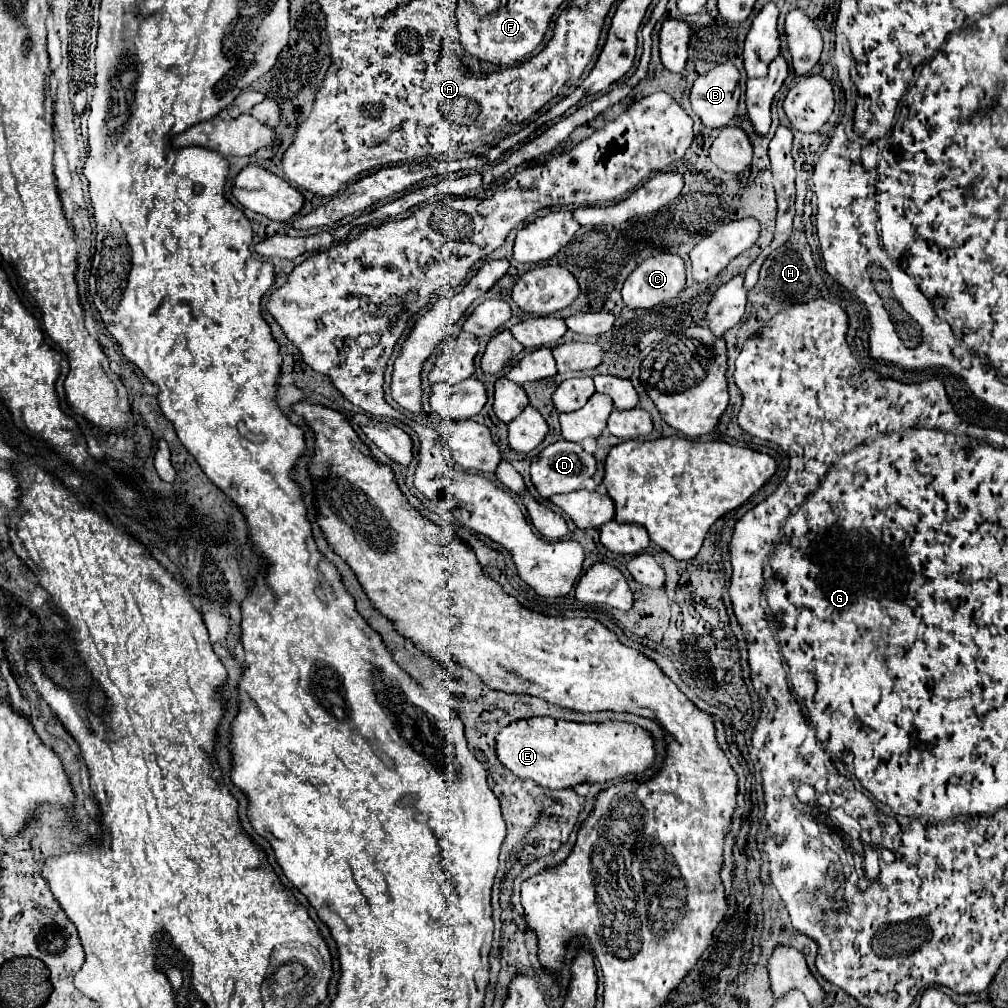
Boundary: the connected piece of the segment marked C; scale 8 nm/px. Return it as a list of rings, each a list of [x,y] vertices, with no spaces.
[[[660,253],[660,255],[654,255],[646,261],[642,261],[630,275],[628,279],[624,281],[624,287],[622,287],[622,299],[624,299],[624,305],[628,309],[652,309],[664,301],[670,301],[674,299],[680,291],[686,289],[686,267],[684,267],[684,261],[676,255],[670,255],[670,253]]]

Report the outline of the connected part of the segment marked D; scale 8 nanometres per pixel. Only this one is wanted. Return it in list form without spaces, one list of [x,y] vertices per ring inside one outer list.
[[[560,439],[552,445],[548,445],[534,461],[532,461],[532,469],[530,469],[530,475],[532,475],[532,483],[534,487],[538,489],[538,493],[548,499],[550,495],[556,495],[556,493],[570,493],[570,491],[576,491],[582,487],[582,483],[586,479],[590,479],[592,475],[596,473],[596,459],[592,455],[588,455],[582,445],[576,445],[572,441],[566,441],[566,439]]]

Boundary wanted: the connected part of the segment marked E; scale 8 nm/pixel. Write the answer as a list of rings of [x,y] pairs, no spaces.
[[[532,717],[504,727],[496,735],[498,759],[520,779],[532,779],[548,789],[572,789],[580,783],[604,783],[626,775],[642,775],[656,761],[650,731],[620,721],[574,723],[552,717]]]

